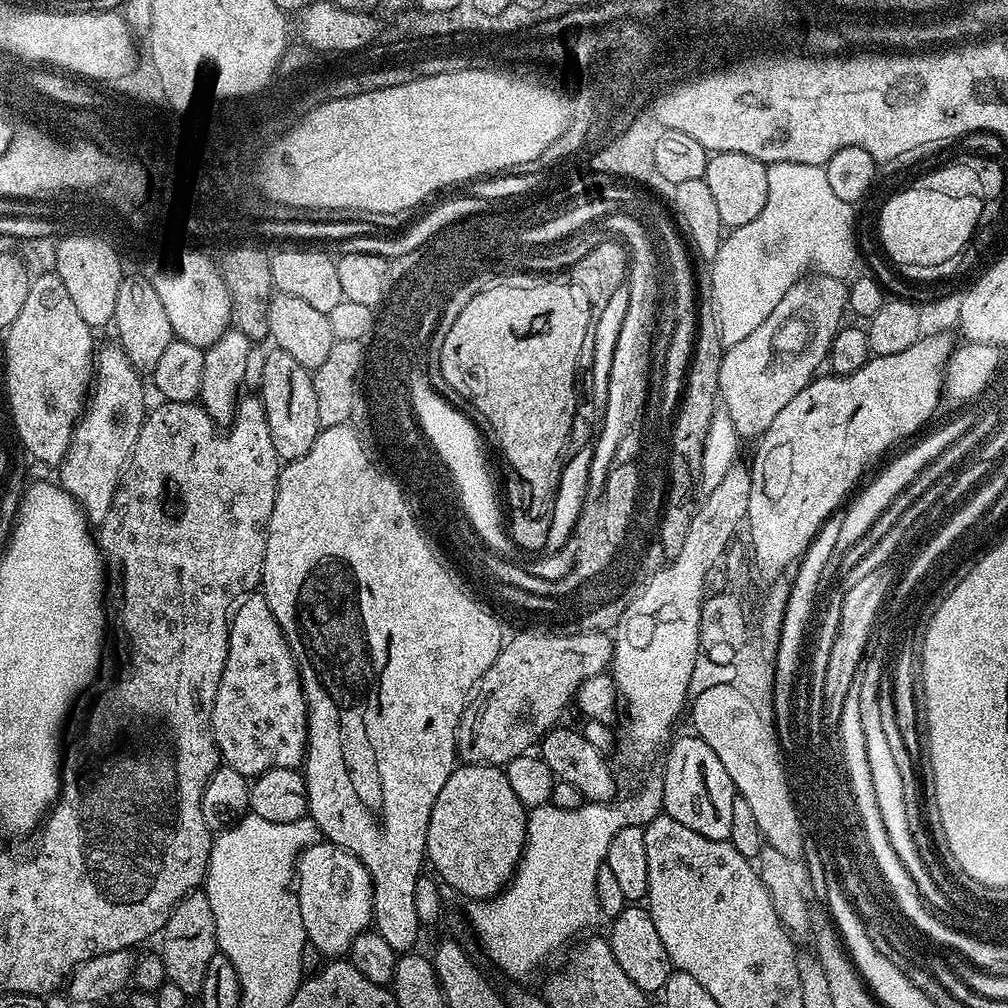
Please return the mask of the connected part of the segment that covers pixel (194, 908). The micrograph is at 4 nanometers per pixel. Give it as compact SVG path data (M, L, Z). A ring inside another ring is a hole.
M203 890L190 892L176 903L164 927L162 939L164 945L159 945L158 951L166 966L167 983L178 986L178 990L189 998L199 997L206 978L206 966L210 966L210 958L218 954L214 910L210 910L208 896Z

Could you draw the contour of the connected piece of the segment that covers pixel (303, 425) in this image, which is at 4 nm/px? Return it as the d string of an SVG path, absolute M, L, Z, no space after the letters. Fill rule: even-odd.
M272 350L265 355L262 366L262 382L258 389L258 395L264 401L264 417L270 426L270 442L274 442L274 450L278 453L281 461L287 462L302 458L310 446L318 438L318 398L314 394L312 385L312 372L302 366L295 358L290 358L290 354L279 350Z

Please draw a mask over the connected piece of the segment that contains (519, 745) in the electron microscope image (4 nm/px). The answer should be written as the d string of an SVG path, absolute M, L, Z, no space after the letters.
M603 631L557 635L552 632L520 632L513 640L503 641L498 658L494 658L490 670L482 674L482 678L472 689L459 722L457 755L463 763L503 766L514 758L531 753L534 745L543 740L551 728L561 723L560 715L563 714L564 707L575 701L576 691L582 686L582 682L611 665L611 635Z

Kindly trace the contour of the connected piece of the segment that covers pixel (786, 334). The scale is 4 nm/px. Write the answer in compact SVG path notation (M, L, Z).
M808 274L797 284L790 286L790 290L786 290L780 307L770 310L770 318L766 318L762 326L757 326L751 334L746 334L742 342L727 345L720 358L720 370L716 374L715 383L718 385L719 399L721 401L724 399L723 409L734 422L737 436L741 438L763 436L770 422L774 422L774 418L778 418L778 413L789 404L790 398L794 398L798 390L802 390L816 379L823 369L820 367L823 364L825 367L828 351L842 327L840 319L843 318L844 312L846 316L847 308L848 284L841 277Z

